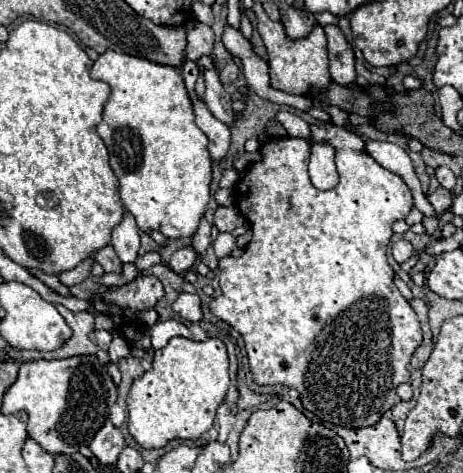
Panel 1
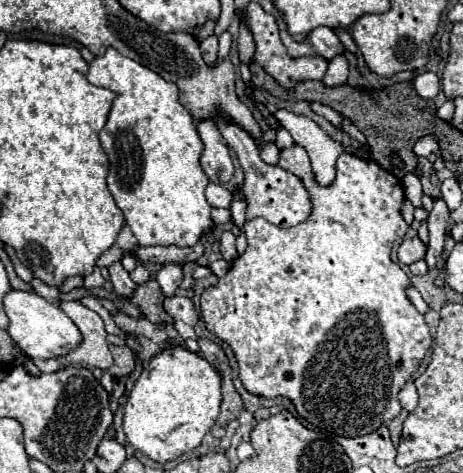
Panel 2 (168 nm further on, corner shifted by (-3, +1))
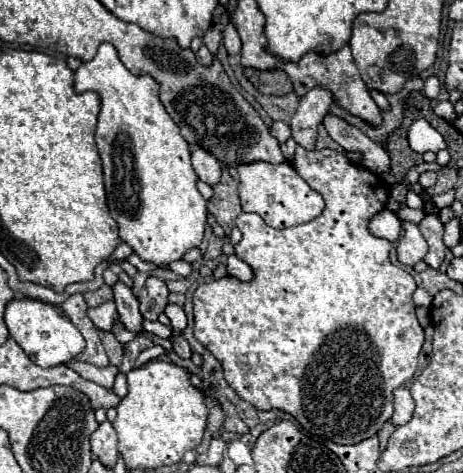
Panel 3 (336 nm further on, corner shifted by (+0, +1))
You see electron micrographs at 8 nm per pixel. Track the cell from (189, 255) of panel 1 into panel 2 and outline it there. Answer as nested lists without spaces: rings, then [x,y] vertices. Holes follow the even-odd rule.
[[[168,263],[164,265],[158,273],[156,273],[156,281],[160,285],[160,291],[164,297],[172,297],[174,291],[180,287],[182,283],[182,265],[176,263]]]

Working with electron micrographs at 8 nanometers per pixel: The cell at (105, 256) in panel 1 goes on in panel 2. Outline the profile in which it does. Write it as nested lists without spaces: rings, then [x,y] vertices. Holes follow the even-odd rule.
[[[120,261],[112,263],[112,267],[110,267],[108,271],[110,271],[110,281],[112,281],[112,285],[114,285],[114,291],[116,291],[120,297],[130,297],[130,295],[134,293],[136,285],[134,285],[134,281],[130,279],[128,271],[122,267],[122,263],[120,263]]]

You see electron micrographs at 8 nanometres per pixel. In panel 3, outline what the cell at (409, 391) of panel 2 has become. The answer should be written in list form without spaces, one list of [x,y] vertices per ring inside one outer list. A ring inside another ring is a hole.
[[[397,387],[393,391],[393,397],[395,397],[395,413],[393,413],[391,421],[395,425],[403,425],[403,423],[407,423],[411,419],[413,409],[415,409],[415,401],[413,401],[407,387]]]

